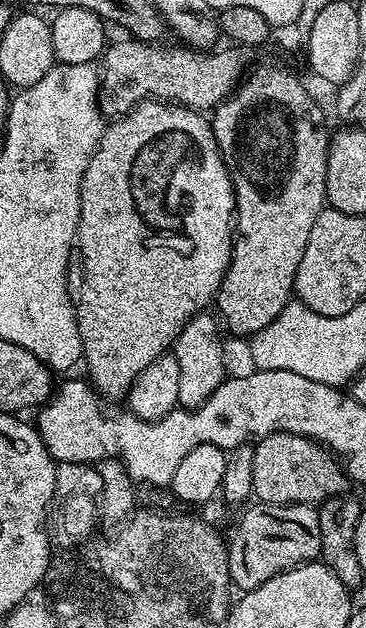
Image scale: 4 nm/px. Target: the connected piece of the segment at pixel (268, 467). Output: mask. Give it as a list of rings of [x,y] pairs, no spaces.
[[[273,432],[271,436],[263,436],[254,444],[254,457],[252,458],[252,486],[254,487],[254,496],[263,504],[309,504],[317,506],[323,504],[328,498],[343,495],[347,491],[348,477],[346,469],[332,455],[329,448],[322,447],[317,440],[311,440],[307,436],[297,436],[291,432]]]

